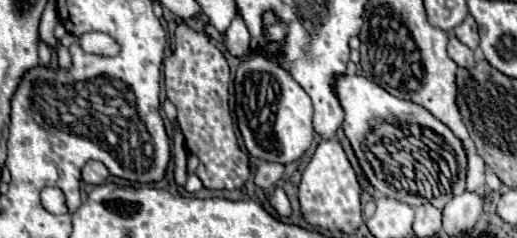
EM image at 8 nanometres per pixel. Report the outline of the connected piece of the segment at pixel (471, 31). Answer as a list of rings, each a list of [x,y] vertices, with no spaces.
[[[467,16],[457,28],[455,28],[455,36],[465,44],[469,46],[471,50],[477,50],[479,48],[479,32],[477,32],[477,22],[473,16]]]

